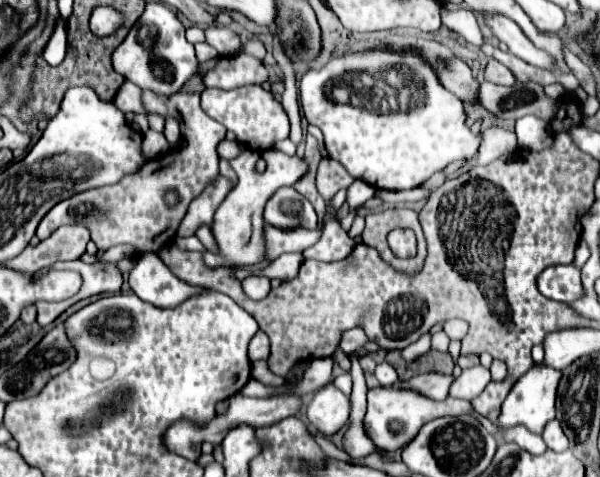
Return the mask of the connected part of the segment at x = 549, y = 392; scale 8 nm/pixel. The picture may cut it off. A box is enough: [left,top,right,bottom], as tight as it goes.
[498,365,562,433]

